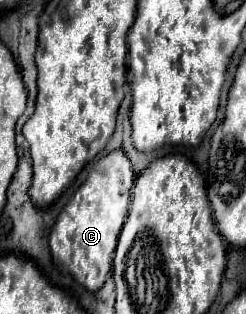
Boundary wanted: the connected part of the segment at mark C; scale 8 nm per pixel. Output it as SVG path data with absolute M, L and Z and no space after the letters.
M123 150L109 152L105 158L93 164L87 180L65 204L49 234L51 254L59 270L73 274L73 278L89 292L99 290L111 272L117 238L127 218L133 180L135 172Z

